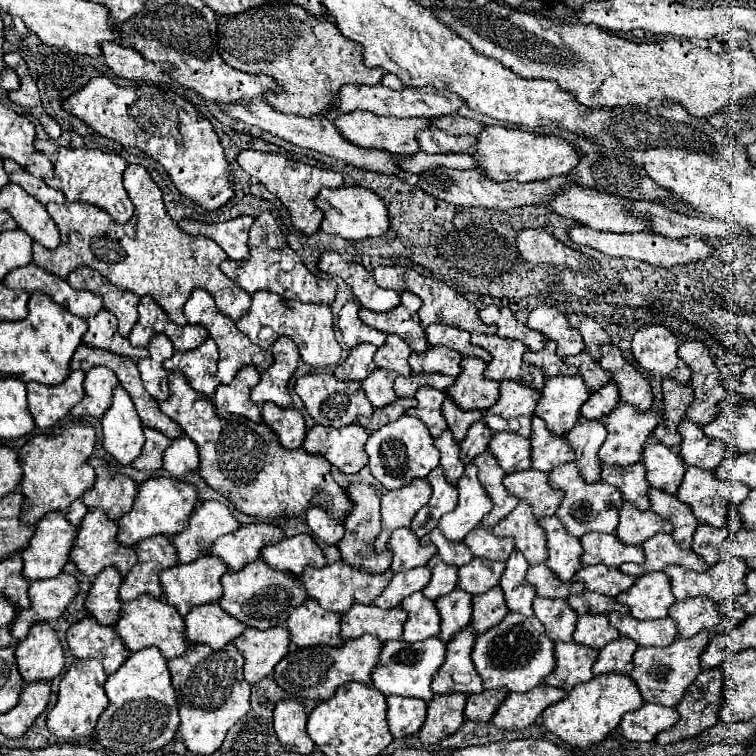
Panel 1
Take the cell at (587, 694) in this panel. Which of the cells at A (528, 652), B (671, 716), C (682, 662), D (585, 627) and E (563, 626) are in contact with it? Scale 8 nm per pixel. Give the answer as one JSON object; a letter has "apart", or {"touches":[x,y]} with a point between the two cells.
{"A":"apart","B":{"touches":[626,713]},"C":{"touches":[637,688]},"D":"apart","E":"apart"}

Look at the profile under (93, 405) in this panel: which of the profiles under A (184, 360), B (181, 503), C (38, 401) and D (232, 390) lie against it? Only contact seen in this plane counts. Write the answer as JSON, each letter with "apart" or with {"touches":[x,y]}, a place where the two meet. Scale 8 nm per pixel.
{"A":"apart","B":"apart","C":{"touches":[83,394]},"D":"apart"}

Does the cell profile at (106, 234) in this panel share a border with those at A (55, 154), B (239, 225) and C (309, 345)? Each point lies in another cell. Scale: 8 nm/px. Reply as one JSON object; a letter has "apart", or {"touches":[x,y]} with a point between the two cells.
{"A":{"touches":[106,211]},"B":{"touches":[204,237]},"C":{"touches":[247,310]}}

